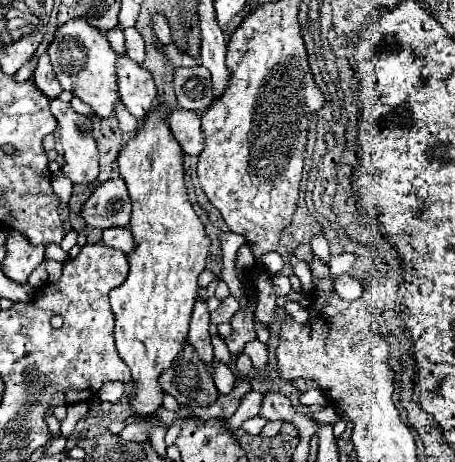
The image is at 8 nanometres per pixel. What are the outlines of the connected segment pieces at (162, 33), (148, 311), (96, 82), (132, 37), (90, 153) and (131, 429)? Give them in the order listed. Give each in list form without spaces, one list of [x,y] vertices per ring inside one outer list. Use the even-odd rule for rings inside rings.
[[[153,14],[153,16],[151,16],[151,30],[153,30],[153,34],[155,34],[163,44],[171,44],[171,42],[173,42],[173,40],[171,40],[171,28],[169,28],[169,24],[167,24],[167,20],[165,20],[163,14]]]
[[[153,108],[145,122],[139,126],[135,138],[123,144],[123,150],[117,158],[121,178],[125,180],[133,202],[131,234],[135,240],[135,250],[127,256],[131,266],[127,280],[119,288],[109,292],[109,300],[115,312],[115,344],[121,360],[131,368],[131,378],[135,384],[135,394],[129,396],[129,404],[135,416],[155,416],[155,412],[161,408],[165,392],[159,386],[159,376],[173,366],[175,358],[183,350],[199,288],[197,276],[205,270],[205,260],[209,252],[209,238],[187,198],[183,182],[183,150],[179,148],[179,142],[171,136],[165,116],[165,108]]]
[[[71,20],[63,24],[63,28],[55,32],[49,56],[63,90],[89,104],[97,118],[109,118],[115,112],[115,104],[121,100],[117,90],[117,54],[97,28],[91,28],[87,20]]]
[[[135,28],[125,30],[125,48],[127,48],[127,56],[131,60],[135,60],[137,64],[143,62],[143,58],[145,58],[145,42],[143,42],[141,34]]]
[[[59,98],[51,100],[51,112],[59,122],[59,140],[63,146],[65,162],[61,166],[61,172],[65,178],[69,178],[73,184],[91,184],[97,180],[99,174],[99,152],[95,146],[93,134],[93,120],[87,116],[77,114],[67,102],[61,102]]]
[[[129,424],[129,426],[125,426],[117,436],[123,438],[123,440],[143,442],[143,440],[147,438],[147,424]]]

